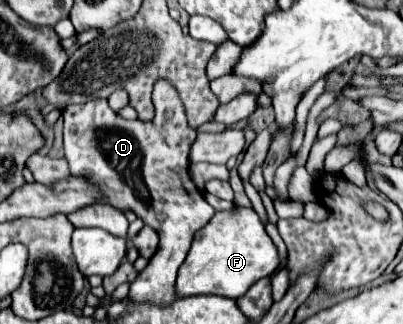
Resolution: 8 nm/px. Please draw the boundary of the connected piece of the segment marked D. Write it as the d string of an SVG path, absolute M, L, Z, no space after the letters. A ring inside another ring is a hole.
M159 79L153 89L152 97L156 98L156 109L152 122L140 120L122 120L114 110L110 110L106 100L92 100L80 106L68 106L64 110L64 150L72 176L86 178L92 186L102 192L102 202L122 210L134 212L146 226L156 230L160 242L156 254L148 260L148 266L138 272L136 280L130 286L130 298L136 302L154 302L154 304L170 304L176 300L174 282L180 264L184 262L194 234L206 226L206 222L214 216L214 208L204 200L200 188L188 174L188 154L190 146L196 138L196 130L188 126L182 100L172 84Z

